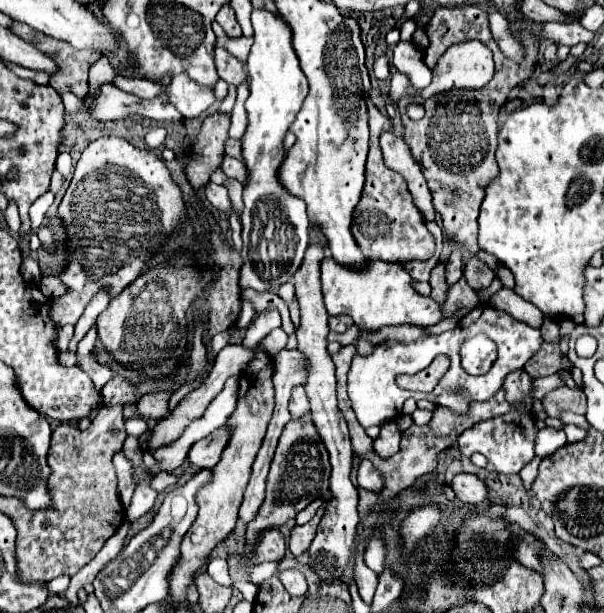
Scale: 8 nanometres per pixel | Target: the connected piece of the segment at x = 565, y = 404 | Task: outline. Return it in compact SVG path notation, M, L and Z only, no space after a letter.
M562 386L562 388L556 388L554 392L548 392L542 398L542 402L544 402L546 414L550 418L558 418L566 410L576 412L576 414L584 414L586 412L584 392L582 390L572 390L568 386Z

